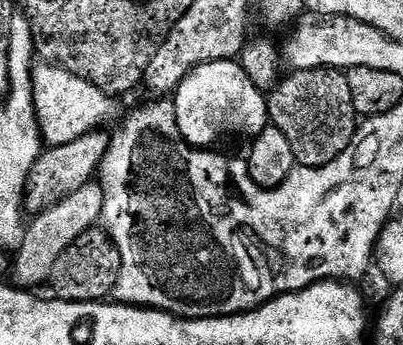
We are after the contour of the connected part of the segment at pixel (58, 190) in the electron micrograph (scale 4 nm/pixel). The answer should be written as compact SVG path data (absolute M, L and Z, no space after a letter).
M90 131L74 141L63 141L42 148L39 159L35 159L25 184L26 214L36 215L42 213L44 209L50 209L52 205L59 203L67 195L73 195L75 191L79 191L79 187L90 184L98 176L110 138L108 132L101 132L105 131Z

